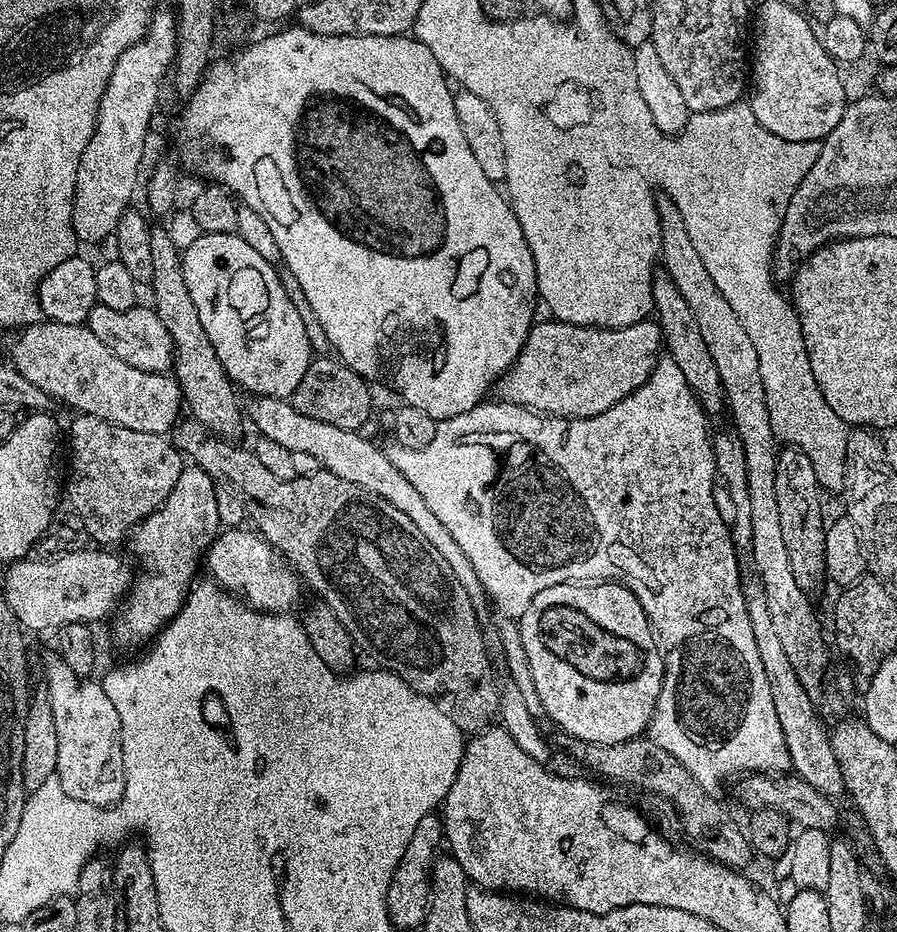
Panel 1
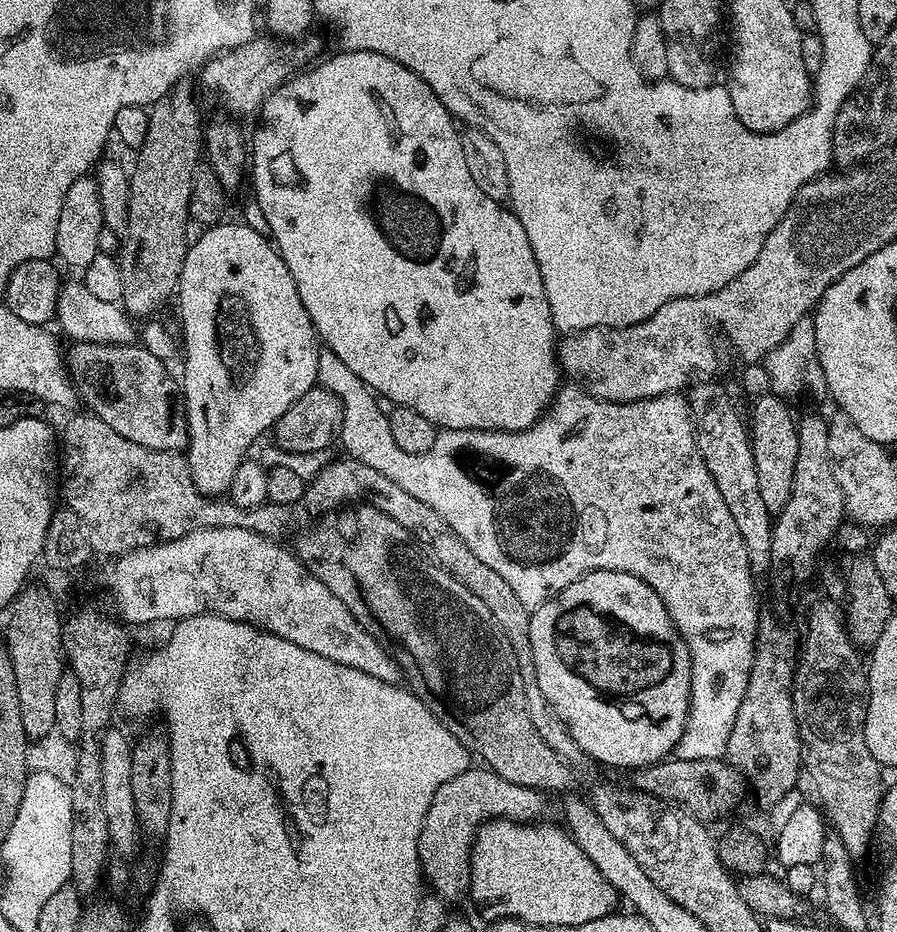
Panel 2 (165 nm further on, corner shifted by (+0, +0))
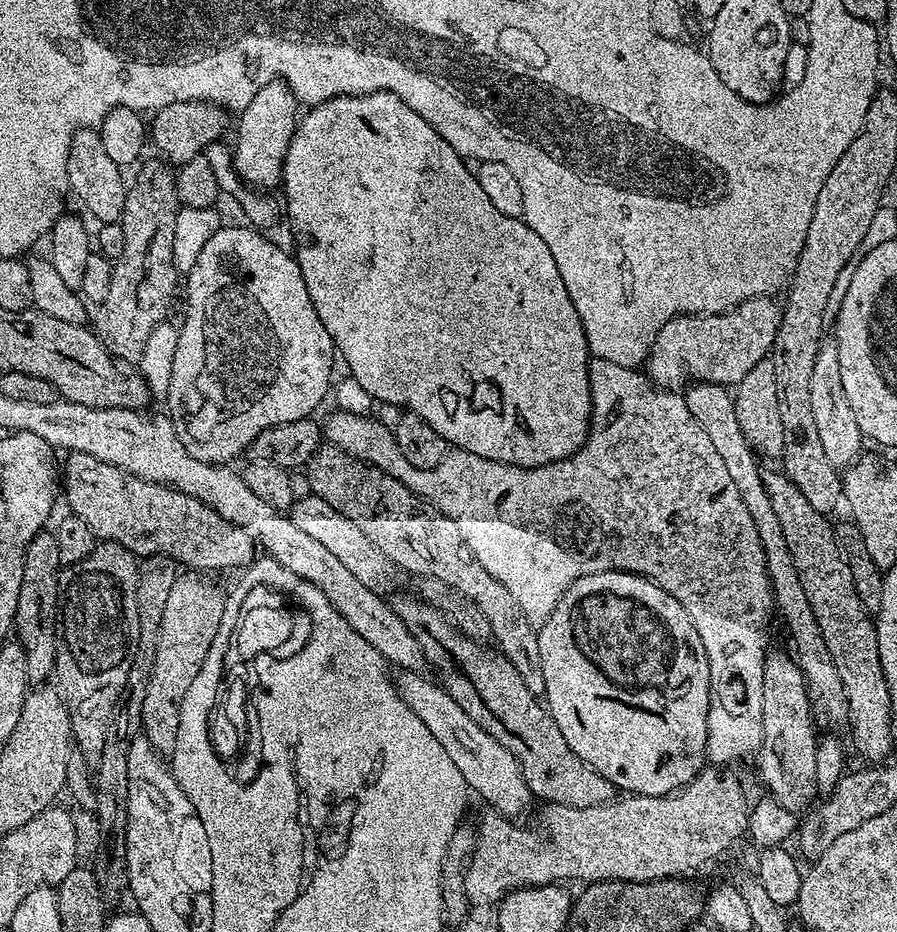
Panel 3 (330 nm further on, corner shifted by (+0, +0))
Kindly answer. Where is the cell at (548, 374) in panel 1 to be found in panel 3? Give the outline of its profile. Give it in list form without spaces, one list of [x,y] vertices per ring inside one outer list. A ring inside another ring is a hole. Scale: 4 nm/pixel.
[[[753,296],[743,300],[741,304],[729,307],[723,312],[707,314],[681,314],[666,322],[662,330],[654,338],[652,348],[648,351],[646,375],[658,388],[680,390],[685,387],[684,376],[692,376],[693,381],[702,384],[722,384],[735,386],[742,378],[762,362],[772,351],[774,334],[780,325],[781,305],[768,296]]]

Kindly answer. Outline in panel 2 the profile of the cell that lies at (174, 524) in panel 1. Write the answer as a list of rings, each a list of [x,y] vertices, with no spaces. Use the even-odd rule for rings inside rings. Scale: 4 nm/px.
[[[221,222],[205,227],[198,238],[198,242],[189,244],[188,253],[182,266],[178,300],[180,296],[180,328],[184,331],[182,336],[182,360],[184,356],[184,380],[182,376],[182,403],[184,416],[188,420],[188,459],[190,474],[193,476],[194,486],[203,496],[223,497],[228,491],[230,482],[234,482],[234,470],[249,455],[248,447],[259,438],[263,432],[271,433],[275,429],[278,418],[302,398],[311,388],[317,387],[318,354],[322,351],[322,341],[316,335],[316,327],[312,325],[310,314],[306,306],[302,306],[302,298],[298,298],[298,286],[294,278],[290,278],[290,270],[286,262],[276,251],[273,241],[263,231],[251,228],[248,224],[228,224]]]

